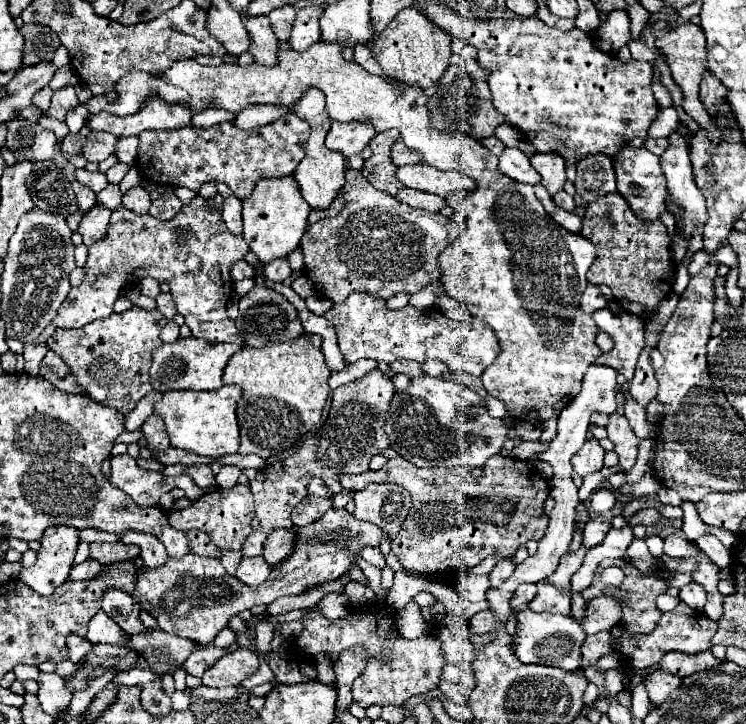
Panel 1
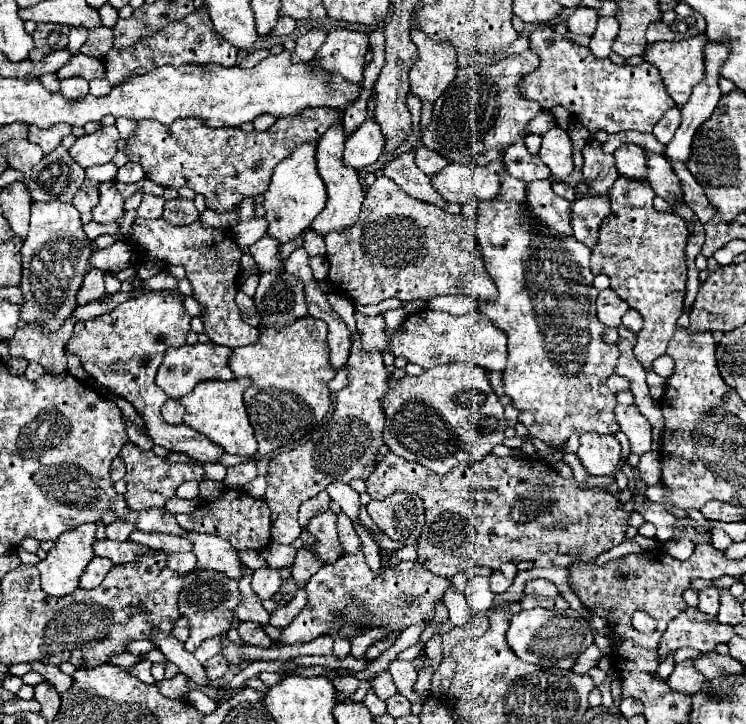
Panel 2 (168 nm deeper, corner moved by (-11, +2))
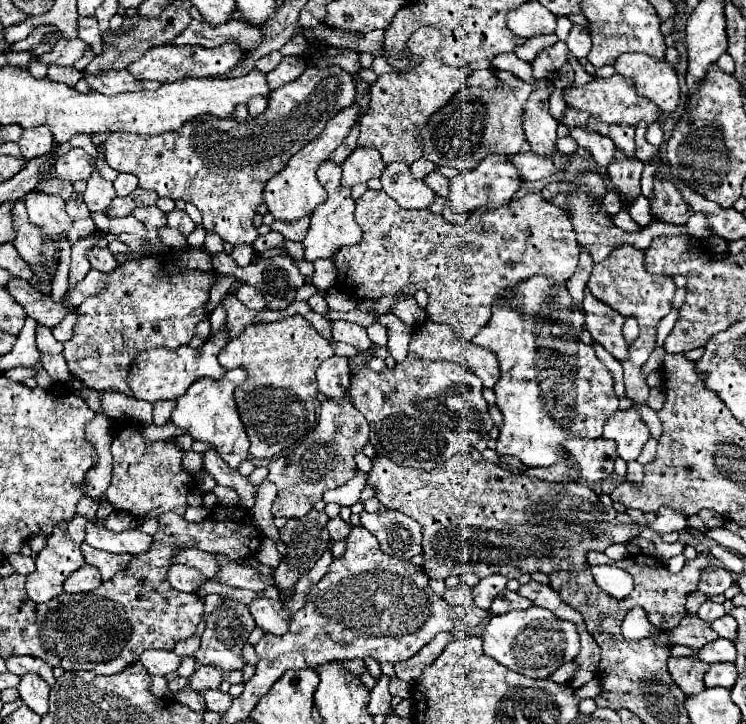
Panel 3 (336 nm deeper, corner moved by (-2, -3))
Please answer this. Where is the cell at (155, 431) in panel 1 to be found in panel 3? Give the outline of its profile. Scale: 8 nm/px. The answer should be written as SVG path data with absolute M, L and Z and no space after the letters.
M165 400L165 402L155 402L153 404L153 424L163 426L169 422L171 412L175 408L175 400Z

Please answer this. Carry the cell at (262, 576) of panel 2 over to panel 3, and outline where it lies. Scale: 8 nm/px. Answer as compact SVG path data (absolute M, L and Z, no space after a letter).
M257 596L251 604L247 604L251 616L255 618L257 626L263 628L265 632L271 634L285 634L287 626L289 626L289 618L291 614L287 610L283 610L283 604L279 600L267 598L267 596Z

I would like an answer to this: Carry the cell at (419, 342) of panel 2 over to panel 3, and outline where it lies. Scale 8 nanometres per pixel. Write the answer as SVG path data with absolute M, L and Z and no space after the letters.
M427 320L425 324L415 326L413 334L411 334L411 344L409 344L409 352L417 354L421 360L447 360L447 362L457 362L463 364L463 368L475 372L485 388L493 388L495 382L499 380L499 362L495 360L493 352L487 352L487 348L479 348L473 342L463 342L459 336L455 336L455 328L451 328L449 324L439 324L439 322L431 322Z

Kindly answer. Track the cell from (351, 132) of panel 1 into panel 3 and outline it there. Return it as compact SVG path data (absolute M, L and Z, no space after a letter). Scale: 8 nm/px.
M355 148L349 154L349 158L341 164L341 168L343 168L341 184L345 188L351 188L353 184L379 178L385 164L379 152L375 152L375 148Z

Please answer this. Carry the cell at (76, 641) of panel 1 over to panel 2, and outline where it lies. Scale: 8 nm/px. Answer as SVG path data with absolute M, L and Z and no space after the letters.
M150 640L132 641L126 646L127 652L134 654L144 654L156 648Z

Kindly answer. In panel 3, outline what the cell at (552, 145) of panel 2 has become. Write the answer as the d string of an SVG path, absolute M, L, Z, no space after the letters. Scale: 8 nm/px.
M539 80L539 88L533 90L533 94L529 96L523 116L523 130L531 146L531 152L535 152L535 156L545 156L545 158L551 158L557 152L555 130L559 122L549 114L549 104L547 104L551 86L553 86L551 80Z

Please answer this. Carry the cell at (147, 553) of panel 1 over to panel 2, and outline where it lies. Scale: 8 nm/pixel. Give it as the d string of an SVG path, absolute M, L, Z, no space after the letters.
M174 553L174 555L168 555L168 567L184 577L184 575L188 575L188 573L198 569L196 555L194 553Z

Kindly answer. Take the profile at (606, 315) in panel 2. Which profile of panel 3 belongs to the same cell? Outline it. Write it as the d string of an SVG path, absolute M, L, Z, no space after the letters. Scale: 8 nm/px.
M587 294L583 298L583 308L585 308L585 326L591 332L593 340L599 342L607 352L611 352L617 360L627 358L627 342L621 336L621 326L625 322L619 312L611 310L607 304L601 300L595 300L595 296Z

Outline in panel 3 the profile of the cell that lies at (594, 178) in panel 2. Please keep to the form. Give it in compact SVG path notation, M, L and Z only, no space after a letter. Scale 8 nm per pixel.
M567 136L567 138L557 138L557 148L559 148L559 152L563 152L563 154L577 154L577 150L579 150L577 142L571 140L571 136Z

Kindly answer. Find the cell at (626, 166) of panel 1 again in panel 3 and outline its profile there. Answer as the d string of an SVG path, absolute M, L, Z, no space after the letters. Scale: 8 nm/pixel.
M571 128L571 138L575 138L581 148L587 148L593 154L595 164L599 168L607 168L611 162L615 162L617 148L607 136L601 136L585 128Z

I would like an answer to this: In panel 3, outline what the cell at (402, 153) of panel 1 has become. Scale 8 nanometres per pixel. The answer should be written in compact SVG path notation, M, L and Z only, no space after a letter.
M439 170L429 172L429 174L425 176L425 184L427 184L429 188L433 188L433 192L435 192L437 196L441 196L441 198L445 198L445 196L449 194L449 182L447 182L447 178L445 178L443 174L439 174Z

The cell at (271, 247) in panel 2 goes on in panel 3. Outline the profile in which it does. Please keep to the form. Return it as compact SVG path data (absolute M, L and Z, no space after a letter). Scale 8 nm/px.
M309 64L299 78L271 92L267 110L255 120L247 118L247 122L235 122L233 118L219 120L215 116L199 116L187 122L179 132L167 132L161 136L113 132L105 142L107 164L117 172L135 174L139 178L141 188L155 190L161 198L167 196L173 200L181 198L185 202L193 202L203 216L203 228L207 232L219 234L225 242L233 246L253 246L259 234L251 220L255 216L257 206L263 204L261 194L265 182L273 178L279 170L283 170L287 160L305 144L309 144L325 128L325 124L341 112L341 108L349 108L355 102L353 82L353 76L349 72L343 72L343 68L335 64L327 68L311 68Z

